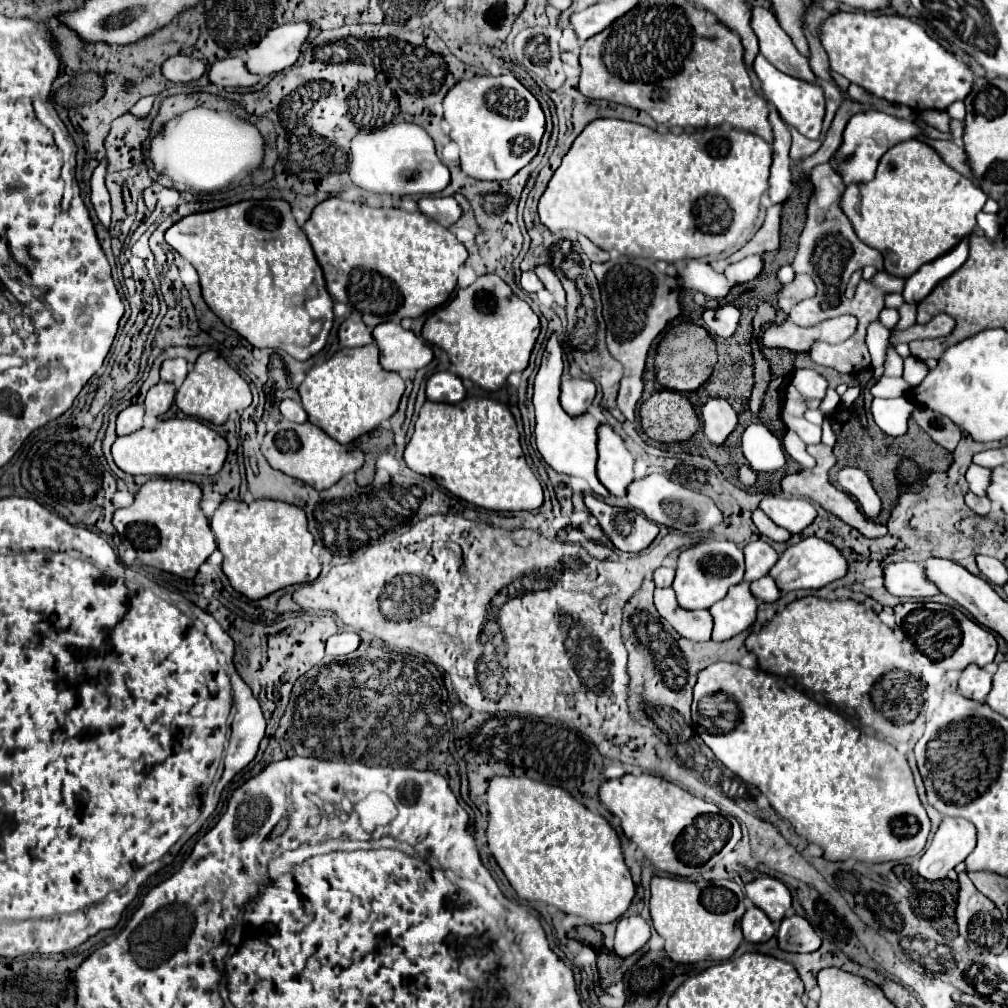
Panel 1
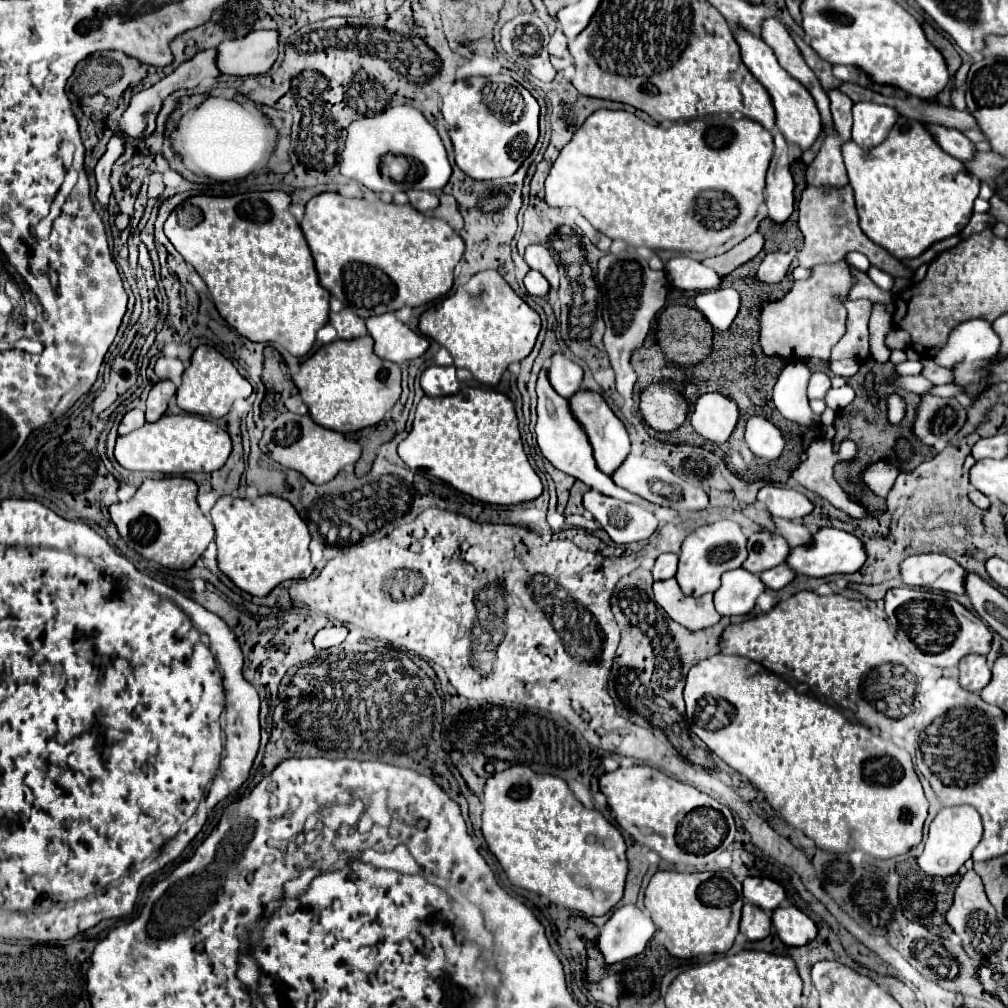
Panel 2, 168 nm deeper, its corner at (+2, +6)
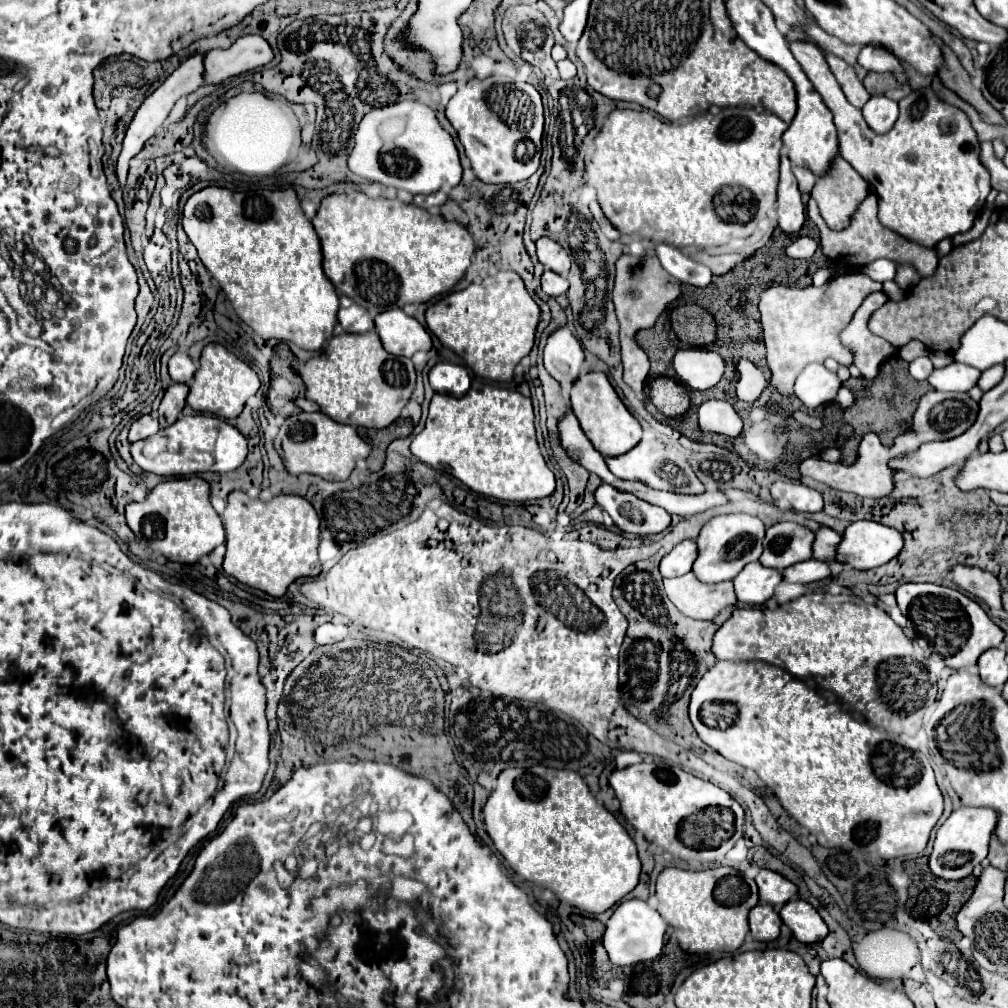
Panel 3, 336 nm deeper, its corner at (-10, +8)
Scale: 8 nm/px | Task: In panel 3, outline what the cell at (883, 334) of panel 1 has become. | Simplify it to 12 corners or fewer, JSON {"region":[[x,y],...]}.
{"region":[[928,356],[910,362],[910,374],[916,380],[926,380],[932,372]]}

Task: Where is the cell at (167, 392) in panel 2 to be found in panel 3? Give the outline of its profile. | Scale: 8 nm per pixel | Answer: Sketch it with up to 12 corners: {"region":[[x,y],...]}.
{"region":[[172,382],[160,402],[160,426],[178,420],[188,384]]}

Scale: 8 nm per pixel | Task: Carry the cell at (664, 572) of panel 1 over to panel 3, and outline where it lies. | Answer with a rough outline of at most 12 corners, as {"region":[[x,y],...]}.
{"region":[[684,540],[660,562],[664,578],[684,576],[696,560],[696,542]]}

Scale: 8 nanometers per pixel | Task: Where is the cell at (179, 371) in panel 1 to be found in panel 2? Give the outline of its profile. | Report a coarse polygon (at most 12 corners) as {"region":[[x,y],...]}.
{"region":[[162,356],[156,376],[178,386],[184,366],[178,358]]}

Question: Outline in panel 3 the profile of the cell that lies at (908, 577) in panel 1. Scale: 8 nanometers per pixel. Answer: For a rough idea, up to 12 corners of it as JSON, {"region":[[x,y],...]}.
{"region":[[956,564],[946,578],[1000,610],[1000,582],[976,566]]}

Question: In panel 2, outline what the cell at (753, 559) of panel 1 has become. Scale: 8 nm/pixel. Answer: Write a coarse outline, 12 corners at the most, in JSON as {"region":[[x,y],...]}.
{"region":[[780,534],[748,538],[744,568],[760,574],[784,564],[790,554]]}

